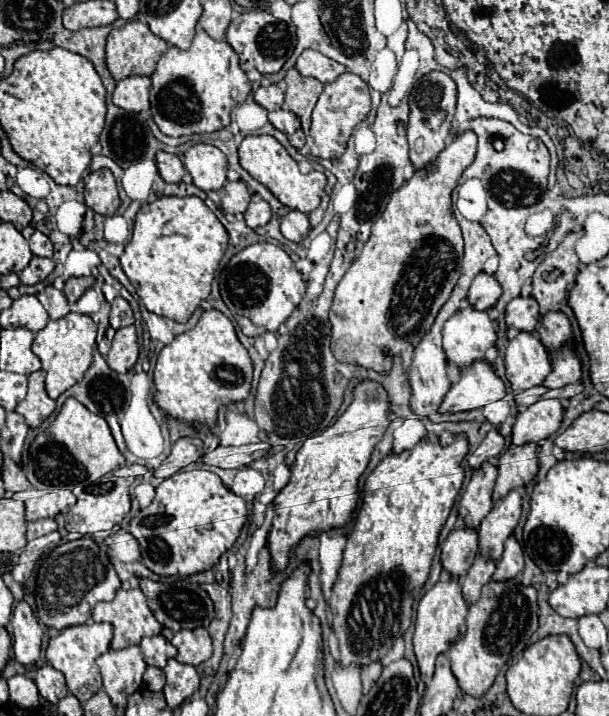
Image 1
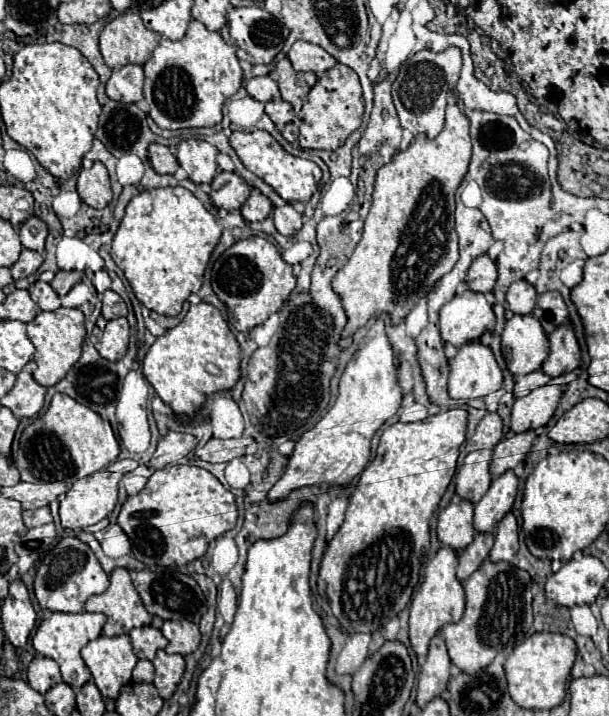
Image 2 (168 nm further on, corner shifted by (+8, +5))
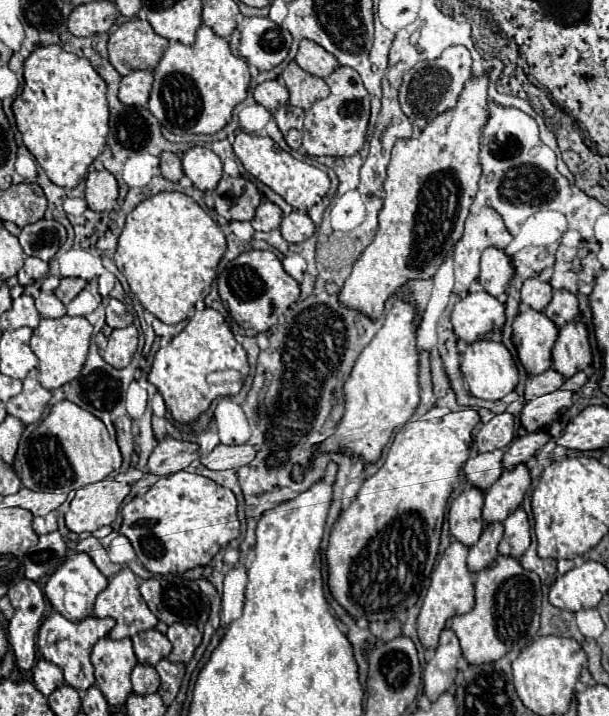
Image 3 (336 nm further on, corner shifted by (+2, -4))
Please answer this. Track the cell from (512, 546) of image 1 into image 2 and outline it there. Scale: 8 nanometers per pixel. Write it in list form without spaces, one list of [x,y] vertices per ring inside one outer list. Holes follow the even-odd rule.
[[[509,512],[509,514],[503,516],[503,520],[501,520],[499,526],[497,526],[495,544],[493,544],[493,548],[491,548],[489,558],[491,558],[493,562],[499,562],[499,560],[511,562],[513,556],[517,554],[517,550],[519,550],[517,518],[513,516],[513,512]]]

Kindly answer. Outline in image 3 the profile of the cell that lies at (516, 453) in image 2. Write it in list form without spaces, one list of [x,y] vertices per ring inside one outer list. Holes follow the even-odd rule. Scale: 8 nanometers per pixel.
[[[535,431],[535,433],[527,433],[525,437],[515,439],[509,449],[503,455],[503,467],[505,469],[513,469],[519,463],[525,463],[529,457],[535,455],[537,449],[541,449],[547,441],[549,441],[549,433],[547,431]]]

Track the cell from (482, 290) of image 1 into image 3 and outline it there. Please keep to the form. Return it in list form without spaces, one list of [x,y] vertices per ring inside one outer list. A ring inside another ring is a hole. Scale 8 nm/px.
[[[495,247],[485,249],[481,255],[481,273],[479,273],[479,283],[483,285],[483,289],[489,295],[497,297],[505,293],[511,279],[513,279],[511,259],[501,249]]]

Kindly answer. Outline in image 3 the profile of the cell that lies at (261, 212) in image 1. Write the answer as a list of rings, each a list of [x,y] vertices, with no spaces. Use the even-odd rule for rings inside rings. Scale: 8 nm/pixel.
[[[263,199],[255,211],[255,217],[251,219],[251,225],[255,231],[271,231],[281,225],[281,219],[283,219],[283,211],[269,199]]]

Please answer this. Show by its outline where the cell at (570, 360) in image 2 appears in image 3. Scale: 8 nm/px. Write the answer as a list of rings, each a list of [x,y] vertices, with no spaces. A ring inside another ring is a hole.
[[[571,321],[559,329],[559,337],[553,347],[553,369],[565,379],[585,369],[591,363],[591,345],[587,329],[581,321]]]

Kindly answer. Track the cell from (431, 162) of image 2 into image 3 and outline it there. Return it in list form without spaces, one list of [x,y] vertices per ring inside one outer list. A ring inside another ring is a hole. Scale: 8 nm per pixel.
[[[487,75],[471,77],[463,93],[459,95],[455,109],[449,109],[437,115],[433,121],[429,121],[419,137],[399,139],[395,143],[383,187],[385,197],[383,197],[383,209],[379,211],[379,229],[373,243],[361,253],[361,257],[353,265],[353,271],[339,293],[341,307],[349,307],[353,311],[369,315],[369,319],[377,319],[385,309],[385,301],[391,295],[395,295],[407,281],[435,277],[435,273],[443,263],[443,257],[449,255],[453,245],[461,239],[463,223],[469,215],[469,205],[473,203],[473,197],[477,193],[477,183],[481,177],[479,133],[485,121],[487,121]]]

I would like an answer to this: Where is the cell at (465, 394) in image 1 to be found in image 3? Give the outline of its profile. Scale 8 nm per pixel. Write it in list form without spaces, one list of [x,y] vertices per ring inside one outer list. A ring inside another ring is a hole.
[[[487,339],[475,341],[467,347],[467,351],[463,353],[463,359],[461,359],[461,373],[465,377],[469,393],[473,397],[485,399],[485,401],[499,401],[507,393],[511,393],[517,385],[517,367],[515,367],[511,353],[507,351],[505,345],[487,341]]]

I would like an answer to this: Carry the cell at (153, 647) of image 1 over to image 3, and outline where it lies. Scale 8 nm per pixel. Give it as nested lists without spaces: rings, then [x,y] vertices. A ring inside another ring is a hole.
[[[157,629],[137,633],[133,637],[133,647],[141,665],[157,665],[161,659],[169,657],[173,649],[171,641]]]

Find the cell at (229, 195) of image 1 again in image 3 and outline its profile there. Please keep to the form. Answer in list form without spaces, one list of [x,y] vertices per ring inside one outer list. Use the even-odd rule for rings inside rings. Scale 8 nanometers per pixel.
[[[223,177],[213,191],[215,211],[227,221],[251,221],[261,203],[259,189],[243,177]]]

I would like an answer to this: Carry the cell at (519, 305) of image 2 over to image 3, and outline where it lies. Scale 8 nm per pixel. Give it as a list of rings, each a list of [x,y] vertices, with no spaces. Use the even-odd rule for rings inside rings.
[[[531,277],[521,287],[521,303],[525,307],[531,307],[535,311],[543,311],[547,303],[551,301],[551,285],[539,281],[537,277]]]

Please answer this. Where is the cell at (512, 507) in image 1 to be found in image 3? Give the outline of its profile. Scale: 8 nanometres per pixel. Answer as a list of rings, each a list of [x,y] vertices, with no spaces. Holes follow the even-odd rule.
[[[517,465],[511,471],[505,469],[503,475],[485,493],[483,521],[485,523],[505,521],[515,509],[521,507],[521,501],[529,485],[531,485],[531,477],[525,465]]]

